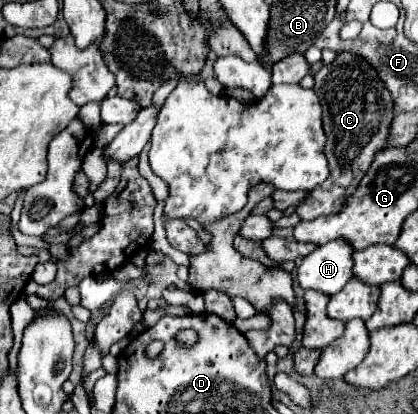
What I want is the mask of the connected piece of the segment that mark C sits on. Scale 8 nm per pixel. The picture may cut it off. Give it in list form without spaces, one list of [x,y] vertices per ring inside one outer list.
[[[341,53],[337,59],[321,67],[315,75],[315,87],[321,105],[323,105],[323,129],[327,135],[325,157],[329,161],[329,179],[317,185],[307,199],[297,205],[295,213],[301,221],[311,221],[321,215],[339,213],[349,195],[357,189],[357,183],[367,173],[375,155],[383,149],[385,139],[389,137],[389,123],[393,119],[393,99],[385,91],[381,79],[369,63],[357,59],[353,53]]]

